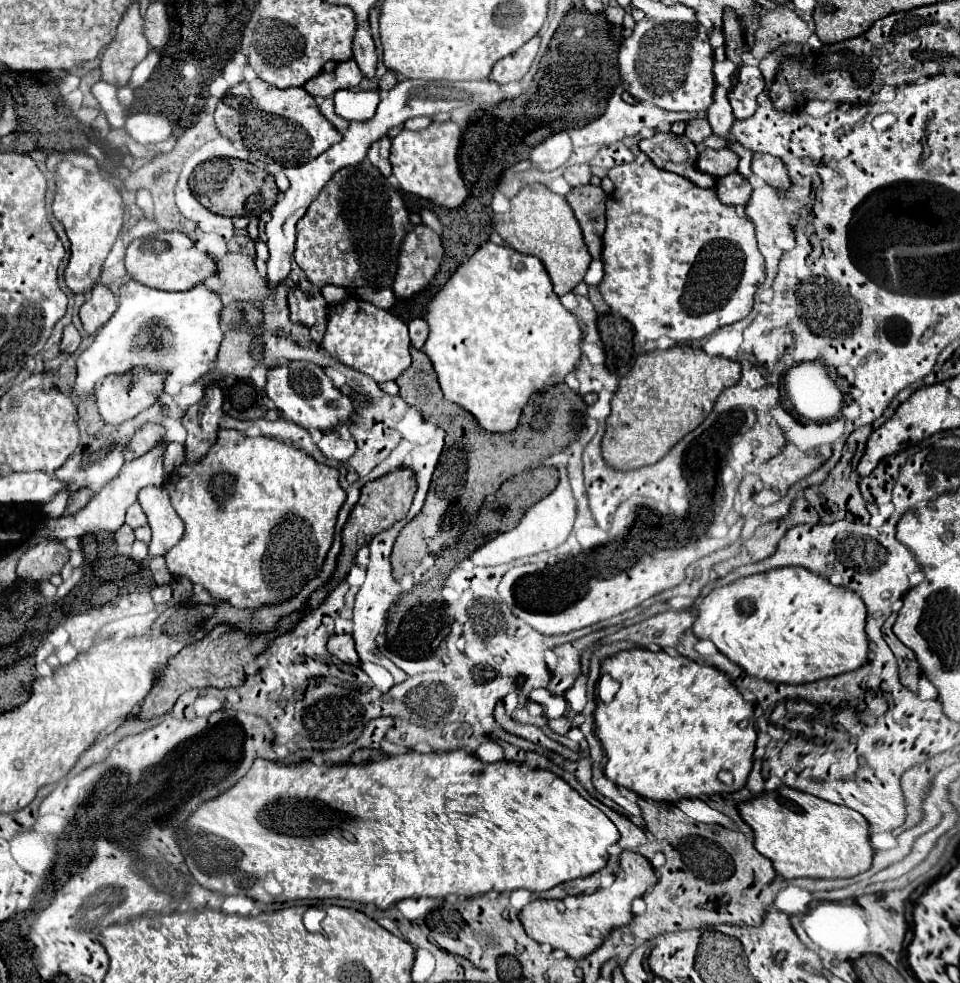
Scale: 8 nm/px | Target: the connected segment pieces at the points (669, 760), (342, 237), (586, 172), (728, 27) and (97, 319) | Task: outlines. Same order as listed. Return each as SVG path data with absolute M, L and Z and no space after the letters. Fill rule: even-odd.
M632 649L632 651L622 651L614 657L608 657L604 663L602 663L602 673L608 673L612 675L612 679L616 679L620 683L620 689L614 697L612 703L602 703L598 701L598 707L596 707L596 727L598 727L598 739L602 743L602 749L604 749L604 755L608 757L608 763L606 763L606 777L620 785L620 787L626 787L630 791L634 791L636 795L644 797L644 799L654 799L654 801L666 801L666 803L676 803L680 799L698 799L702 795L720 795L720 793L734 793L738 789L742 789L746 785L746 779L752 771L752 757L754 757L754 749L756 749L756 727L754 727L754 705L744 701L742 693L726 679L726 675L720 671L720 669L714 669L710 665L700 665L688 657L682 657L682 655L668 655L666 651L658 651L658 653L652 653L648 649ZM742 721L748 721L748 727L738 727ZM720 771L730 771L734 775L734 783L728 787L724 785L720 779L718 779L718 773Z
M364 159L358 167L344 167L334 173L310 203L306 215L298 221L294 261L306 279L320 289L326 285L344 289L392 287L398 251L410 225L402 193Z
M572 165L564 171L564 177L572 183L572 187L580 187L580 185L586 185L590 183L590 167L588 165Z
M734 11L724 13L724 37L726 37L726 57L736 65L736 73L742 67L742 53L746 51L746 39L742 35L740 23Z
M96 283L92 287L86 303L80 309L80 319L82 319L86 333L94 335L98 331L98 327L102 327L110 319L110 315L114 315L116 307L118 307L118 303L116 303L116 297L112 295L112 291L106 285Z

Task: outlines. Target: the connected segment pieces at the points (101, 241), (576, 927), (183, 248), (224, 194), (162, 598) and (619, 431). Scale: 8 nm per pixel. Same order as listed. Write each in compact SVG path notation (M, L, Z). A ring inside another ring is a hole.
M62 161L56 171L56 195L52 203L54 217L64 225L72 243L70 263L64 281L72 293L86 293L98 279L102 263L118 239L124 221L124 203L118 187L100 173L88 173L72 161Z
M622 851L620 855L620 871L616 873L614 883L608 889L598 889L594 895L582 895L582 903L572 909L558 911L556 901L532 901L520 913L518 919L524 925L528 937L538 943L548 943L552 949L562 949L570 959L584 959L592 951L596 951L604 939L614 931L614 927L624 927L634 919L630 913L630 905L636 897L642 897L648 887L656 883L656 873L650 861L638 853Z
M160 231L152 237L142 237L130 243L126 251L126 271L136 281L164 291L186 291L206 281L216 273L216 261L196 247L196 243L180 231Z
M212 159L202 163L196 167L190 185L194 195L206 209L226 217L260 217L278 199L278 187L274 183L274 177L268 175L264 169L256 167L254 163L242 159Z
M158 585L158 587L154 587L152 589L152 597L154 597L156 605L168 605L170 599L172 599L170 585Z
M670 347L640 353L626 377L620 379L616 393L612 395L612 413L606 421L606 435L602 441L602 455L614 469L644 467L660 461L684 435L694 431L712 411L718 395L740 381L740 363L724 357L710 357L704 349Z

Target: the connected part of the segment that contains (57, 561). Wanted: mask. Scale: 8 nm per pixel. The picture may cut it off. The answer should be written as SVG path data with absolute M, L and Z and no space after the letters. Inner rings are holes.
M44 539L22 555L22 559L16 565L16 575L26 581L44 583L52 575L60 573L68 557L70 557L70 551L62 545L62 541Z

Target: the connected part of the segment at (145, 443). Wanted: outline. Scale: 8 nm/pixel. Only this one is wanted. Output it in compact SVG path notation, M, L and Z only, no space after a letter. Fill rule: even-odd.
M148 423L144 425L140 431L136 431L136 435L132 437L132 441L126 445L124 449L124 457L126 461L134 461L136 457L142 457L146 451L150 451L158 441L162 441L166 435L166 429L162 425L156 423Z

